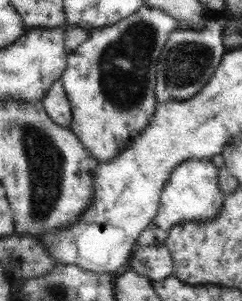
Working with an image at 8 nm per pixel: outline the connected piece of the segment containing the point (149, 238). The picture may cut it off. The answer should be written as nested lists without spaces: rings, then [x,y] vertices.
[[[190,159],[181,162],[168,177],[162,189],[158,214],[153,223],[145,228],[137,238],[139,246],[156,246],[165,244],[169,230],[181,222],[206,222],[212,220],[222,210],[224,202],[218,184],[219,169],[211,159]]]

